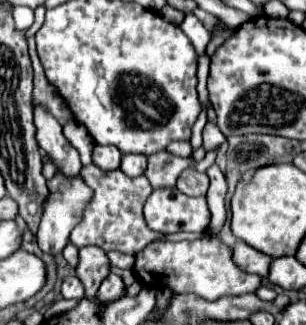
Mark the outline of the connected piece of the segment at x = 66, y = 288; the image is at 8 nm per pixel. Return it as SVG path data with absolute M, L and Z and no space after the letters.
M68 276L62 282L62 298L82 298L84 296L84 286L76 276Z

